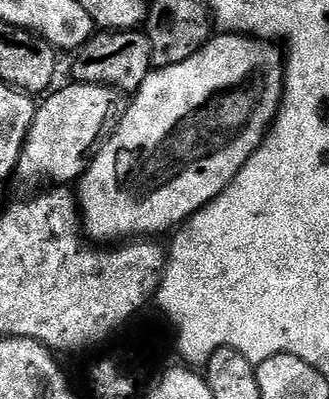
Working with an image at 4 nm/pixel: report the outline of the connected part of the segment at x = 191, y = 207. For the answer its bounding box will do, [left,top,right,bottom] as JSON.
[79,33,285,245]

